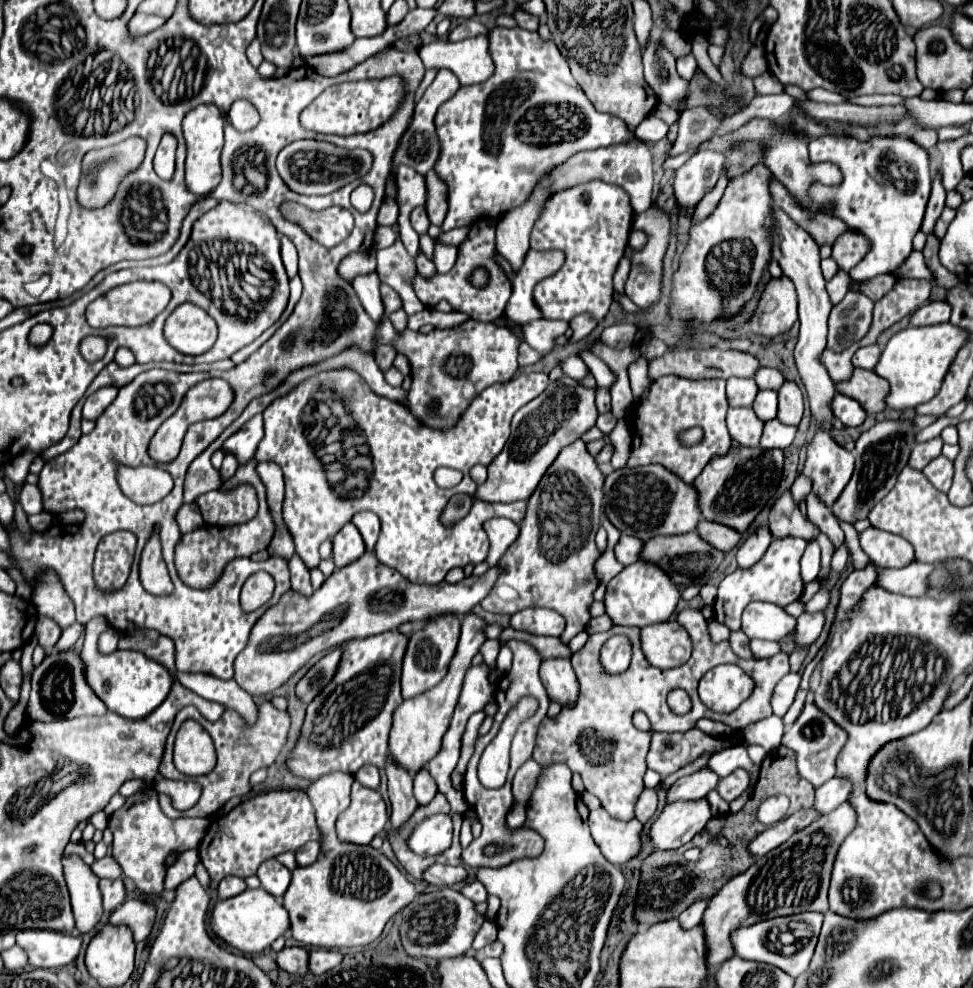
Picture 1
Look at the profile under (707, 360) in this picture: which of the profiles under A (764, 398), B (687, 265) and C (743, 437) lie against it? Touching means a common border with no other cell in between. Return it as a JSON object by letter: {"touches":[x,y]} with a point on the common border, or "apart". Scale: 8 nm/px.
{"A":"apart","B":"apart","C":"apart"}

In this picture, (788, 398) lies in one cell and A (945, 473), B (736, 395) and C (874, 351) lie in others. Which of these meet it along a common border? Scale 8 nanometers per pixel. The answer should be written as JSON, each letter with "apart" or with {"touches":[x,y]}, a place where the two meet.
{"A":"apart","B":"apart","C":"apart"}

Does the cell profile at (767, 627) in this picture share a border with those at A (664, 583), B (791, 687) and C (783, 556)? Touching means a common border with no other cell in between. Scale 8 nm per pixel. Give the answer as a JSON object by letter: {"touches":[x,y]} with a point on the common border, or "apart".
{"A":"apart","B":"apart","C":{"touches":[757,600]}}

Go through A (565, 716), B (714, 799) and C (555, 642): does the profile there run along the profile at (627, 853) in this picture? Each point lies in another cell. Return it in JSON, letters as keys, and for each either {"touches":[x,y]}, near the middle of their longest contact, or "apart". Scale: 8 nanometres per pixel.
{"A":{"touches":[614,817]},"B":"apart","C":"apart"}

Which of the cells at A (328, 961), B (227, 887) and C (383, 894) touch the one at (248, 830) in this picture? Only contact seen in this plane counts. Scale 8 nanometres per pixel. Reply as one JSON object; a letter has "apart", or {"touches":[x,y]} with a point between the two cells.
{"A":"apart","B":{"touches":[228,876]},"C":{"touches":[314,813]}}

